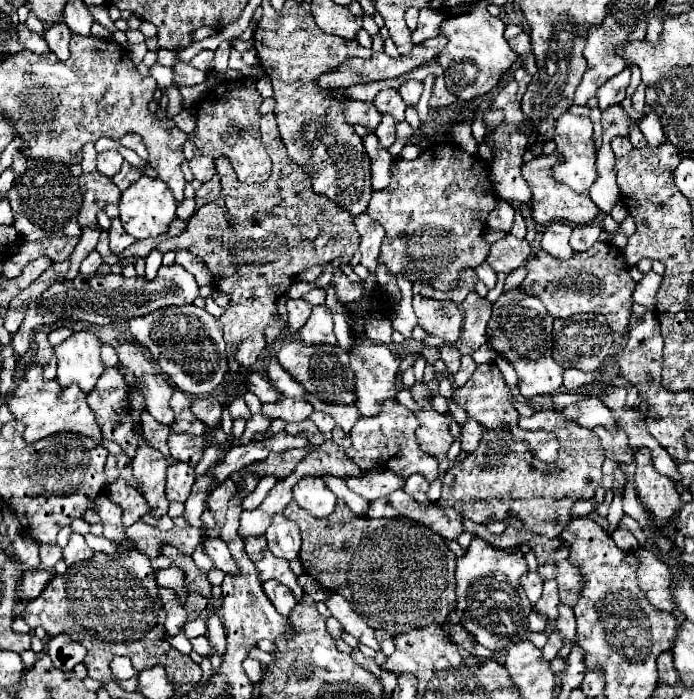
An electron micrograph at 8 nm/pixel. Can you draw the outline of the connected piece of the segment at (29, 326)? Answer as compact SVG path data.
M161 266L155 280L145 282L141 276L133 278L123 278L121 274L107 274L107 276L83 276L79 274L75 280L67 282L55 282L49 290L45 290L37 300L29 304L27 316L19 328L17 334L13 334L13 346L17 352L25 352L29 344L29 334L33 328L43 326L43 324L53 324L53 322L77 322L85 320L91 324L115 324L121 326L127 320L135 316L149 314L157 308L165 306L185 306L193 304L193 300L199 296L199 286L187 270L181 266Z

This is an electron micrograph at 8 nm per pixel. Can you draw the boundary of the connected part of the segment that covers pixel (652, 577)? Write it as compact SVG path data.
M639 548L637 550L637 560L639 560L639 584L641 590L647 594L649 602L665 612L675 612L675 600L671 598L671 570L667 568L665 562L657 560L653 552Z

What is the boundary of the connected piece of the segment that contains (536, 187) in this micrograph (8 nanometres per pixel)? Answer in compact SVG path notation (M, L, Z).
M553 152L551 156L539 156L539 158L523 164L523 178L527 180L527 184L531 188L531 194L533 194L533 208L531 208L533 210L533 220L537 224L543 224L543 226L549 224L549 222L559 222L559 220L565 220L565 222L575 224L575 226L591 224L593 220L597 220L599 208L591 202L589 192L577 194L569 186L553 180L551 168L555 166L555 162L559 162L559 152Z

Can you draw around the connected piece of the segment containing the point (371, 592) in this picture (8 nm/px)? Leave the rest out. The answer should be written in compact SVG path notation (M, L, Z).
M337 500L333 514L327 518L311 516L297 502L289 502L283 514L299 524L303 538L299 560L305 574L317 580L325 590L347 598L353 610L363 616L371 628L387 630L395 636L431 624L443 626L449 614L455 610L455 554L449 550L445 540L427 530L427 526L411 522L403 516L381 520L357 516L343 500Z

